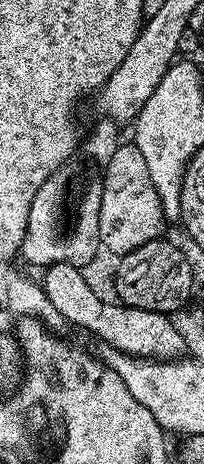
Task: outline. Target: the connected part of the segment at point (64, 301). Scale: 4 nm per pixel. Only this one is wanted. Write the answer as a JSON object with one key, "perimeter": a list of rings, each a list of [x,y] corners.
{"perimeter":[[[54,263],[42,272],[41,286],[43,292],[53,301],[57,313],[75,327],[84,327],[97,335],[102,344],[115,347],[125,355],[136,355],[139,359],[178,359],[184,354],[183,335],[170,323],[162,311],[133,309],[124,303],[112,301],[106,303],[93,288],[80,268],[65,263]]]}

